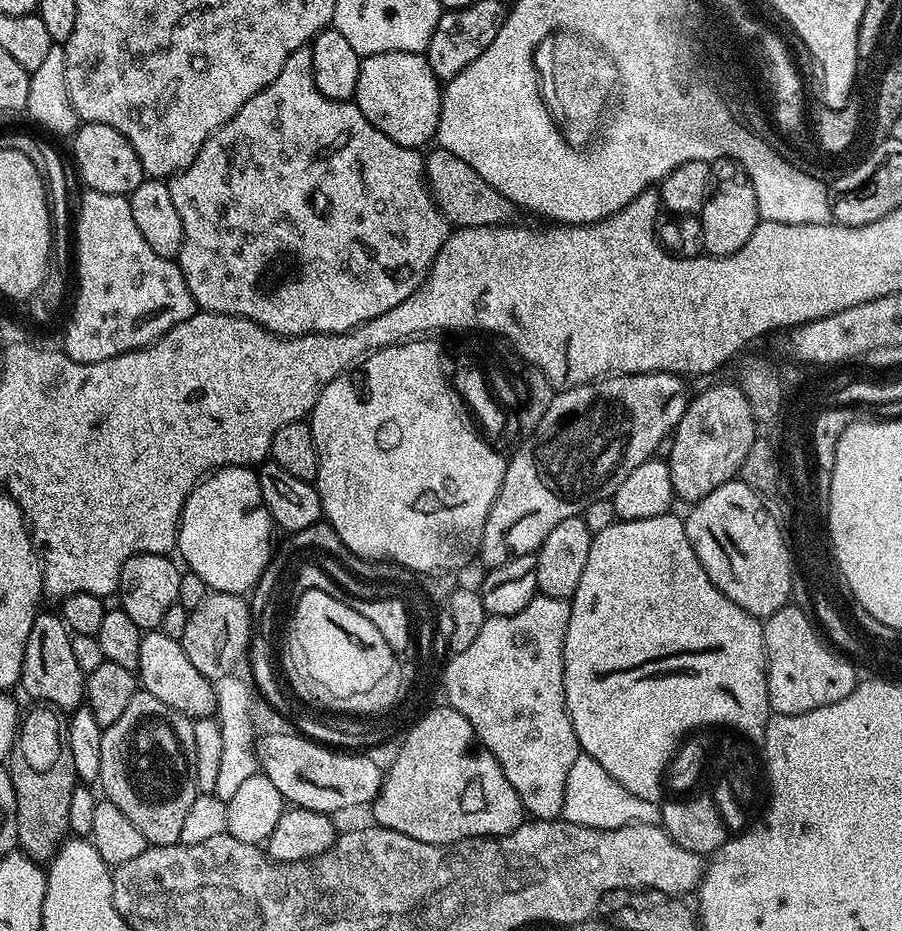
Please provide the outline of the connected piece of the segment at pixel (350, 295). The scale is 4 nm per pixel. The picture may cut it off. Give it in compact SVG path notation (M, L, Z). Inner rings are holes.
M311 47L294 50L294 54L286 58L282 74L278 74L270 86L254 94L254 98L250 98L250 102L246 102L246 106L242 106L242 110L238 110L230 122L206 138L206 142L197 150L194 162L167 181L170 199L178 209L178 218L182 218L184 231L178 263L197 309L253 320L277 336L305 336L315 332L349 332L359 324L394 310L394 306L400 302L406 302L406 298L418 290L418 286L431 272L434 258L450 235L448 219L441 214L440 207L432 199L424 175L425 157L420 155L417 149L403 148L398 146L398 142L386 138L386 134L372 125L352 100L331 100L323 96L318 86L314 86Z

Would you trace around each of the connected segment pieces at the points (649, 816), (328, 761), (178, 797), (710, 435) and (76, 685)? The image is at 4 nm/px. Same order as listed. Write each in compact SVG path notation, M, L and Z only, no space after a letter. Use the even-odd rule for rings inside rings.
M581 754L574 758L574 766L570 766L570 775L566 778L566 798L562 802L560 816L566 822L574 822L574 826L590 826L598 830L614 830L618 826L631 824L660 824L661 805L646 802L646 798L638 798L626 790L602 765L594 762L594 758Z
M272 732L257 739L254 746L261 770L287 803L295 807L337 814L340 810L371 805L380 795L384 770L371 757L345 752L316 742L305 735Z
M140 690L134 698L130 698L130 706L126 706L122 718L104 729L99 787L104 787L103 795L107 800L114 802L114 806L118 806L118 810L122 810L122 814L126 814L126 818L142 830L142 838L146 838L149 845L180 843L186 814L198 795L192 721L192 717L178 714L178 710L170 710L166 702L158 702L158 698Z
M739 383L716 384L713 388L698 393L697 396L695 393L686 406L686 414L682 414L682 422L678 422L675 432L670 437L672 449L666 453L675 499L677 501L688 500L687 502L701 500L706 498L706 494L710 494L710 490L718 490L718 486L733 479L739 473L746 454L754 446L758 437L756 427L758 427L757 418Z
M44 610L37 615L34 626L30 630L30 638L26 638L26 654L19 682L19 687L24 688L25 694L36 699L33 701L43 702L57 710L65 710L64 708L75 710L85 703L84 682L86 674L78 666L78 658L72 649L72 642L73 637L70 635L68 627L64 625L64 621L55 611L47 612Z

